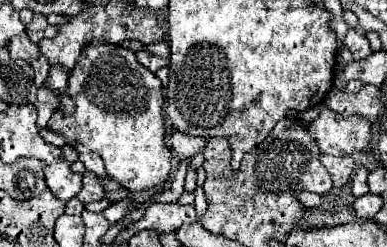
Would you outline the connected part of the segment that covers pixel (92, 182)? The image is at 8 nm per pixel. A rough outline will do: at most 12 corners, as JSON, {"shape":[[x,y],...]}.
{"shape":[[84,173],[76,197],[82,203],[104,199],[98,177]]}

